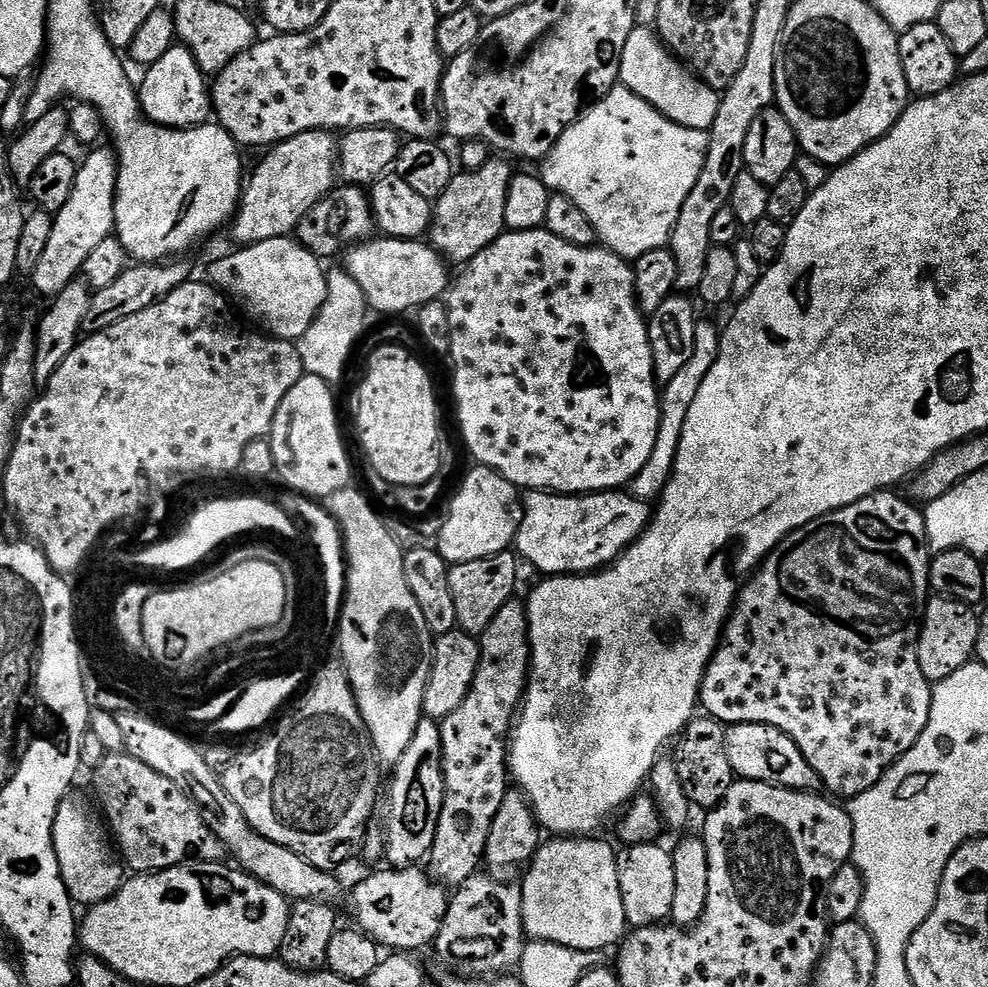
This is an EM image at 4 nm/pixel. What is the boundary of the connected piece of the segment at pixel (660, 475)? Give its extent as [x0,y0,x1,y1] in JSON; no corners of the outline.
[628,318,720,504]

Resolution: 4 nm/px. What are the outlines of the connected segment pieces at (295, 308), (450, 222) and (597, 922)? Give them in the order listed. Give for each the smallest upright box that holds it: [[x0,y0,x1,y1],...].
[[207,236,328,342],[430,158,514,265],[522,838,628,953]]

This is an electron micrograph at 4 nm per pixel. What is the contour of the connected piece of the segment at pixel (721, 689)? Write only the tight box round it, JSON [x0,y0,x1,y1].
[700,491,933,798]

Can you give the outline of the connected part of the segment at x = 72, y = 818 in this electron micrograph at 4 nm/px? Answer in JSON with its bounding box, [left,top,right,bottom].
[52,794,126,906]

